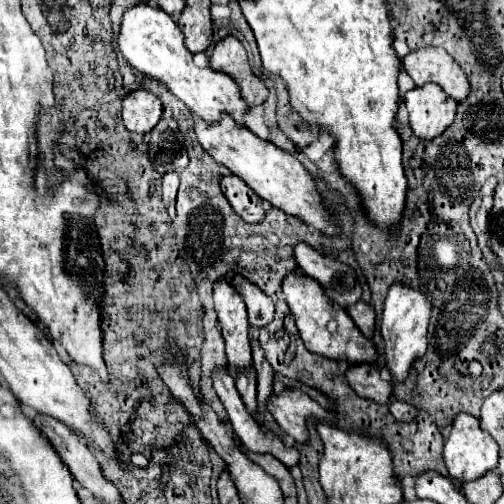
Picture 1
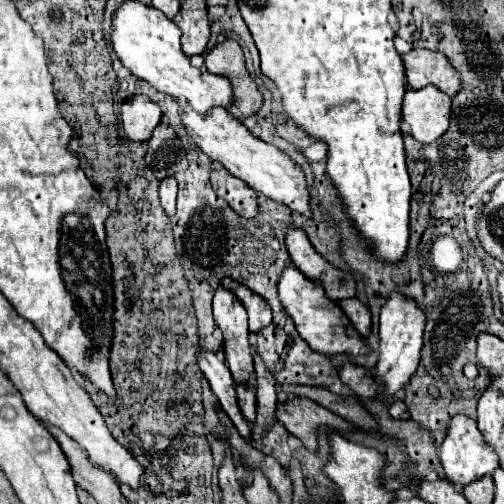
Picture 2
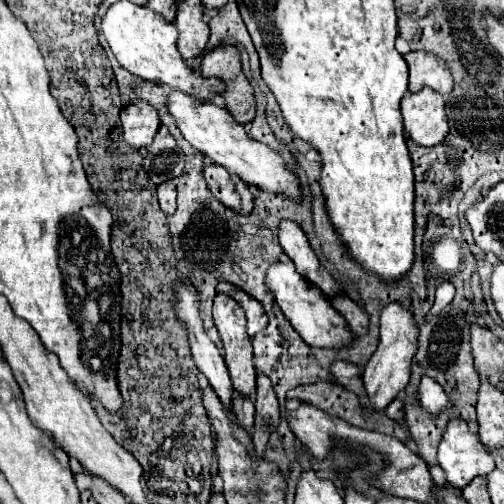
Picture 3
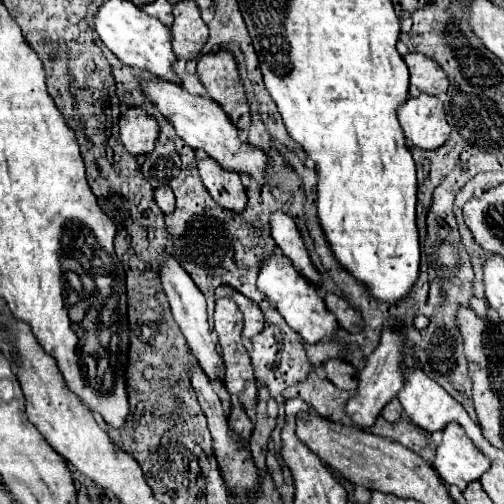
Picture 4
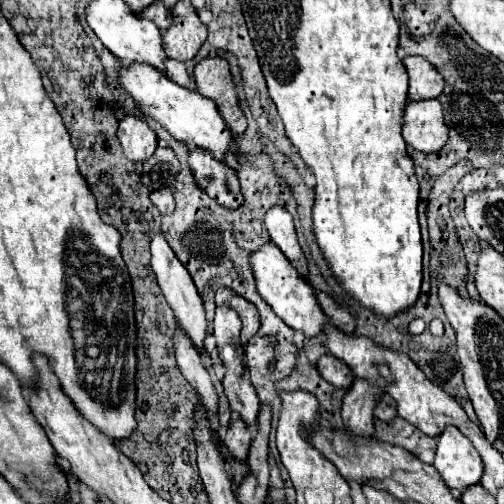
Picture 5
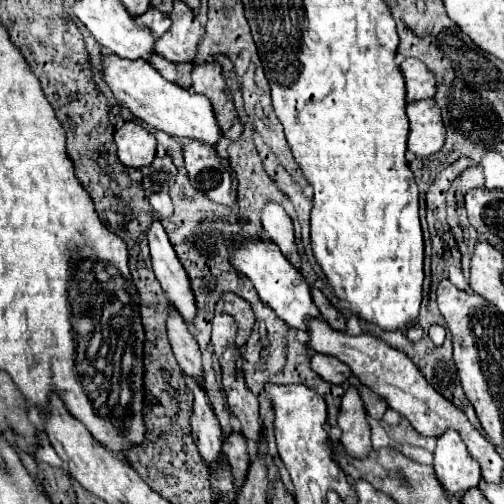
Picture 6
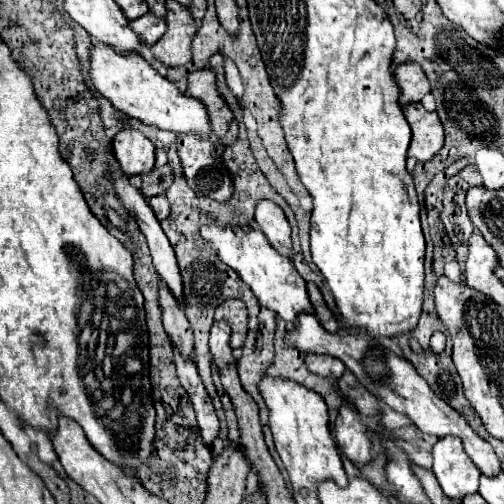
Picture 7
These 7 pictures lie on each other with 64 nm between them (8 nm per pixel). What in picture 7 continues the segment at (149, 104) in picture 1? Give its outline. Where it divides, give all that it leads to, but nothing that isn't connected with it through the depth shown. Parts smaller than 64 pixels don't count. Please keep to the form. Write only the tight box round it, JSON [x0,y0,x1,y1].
[112,128,154,174]

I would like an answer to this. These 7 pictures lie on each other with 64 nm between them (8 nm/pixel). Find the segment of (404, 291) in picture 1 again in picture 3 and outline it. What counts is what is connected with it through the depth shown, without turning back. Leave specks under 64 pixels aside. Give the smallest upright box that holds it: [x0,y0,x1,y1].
[364,304,418,410]

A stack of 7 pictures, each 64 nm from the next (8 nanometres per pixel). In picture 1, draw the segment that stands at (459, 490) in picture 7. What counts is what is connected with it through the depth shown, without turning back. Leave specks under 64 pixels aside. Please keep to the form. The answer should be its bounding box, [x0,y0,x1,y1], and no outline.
[444,414,498,482]

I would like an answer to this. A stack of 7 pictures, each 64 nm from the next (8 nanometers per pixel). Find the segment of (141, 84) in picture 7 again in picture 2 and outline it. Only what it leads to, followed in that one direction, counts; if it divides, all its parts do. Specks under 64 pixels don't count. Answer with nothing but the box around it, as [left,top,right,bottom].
[182,106,312,218]

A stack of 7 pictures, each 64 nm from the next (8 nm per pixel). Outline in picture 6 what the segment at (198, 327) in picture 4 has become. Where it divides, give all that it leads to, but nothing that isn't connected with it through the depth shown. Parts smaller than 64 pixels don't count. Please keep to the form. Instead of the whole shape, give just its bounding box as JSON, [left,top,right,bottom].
[148,218,196,330]

